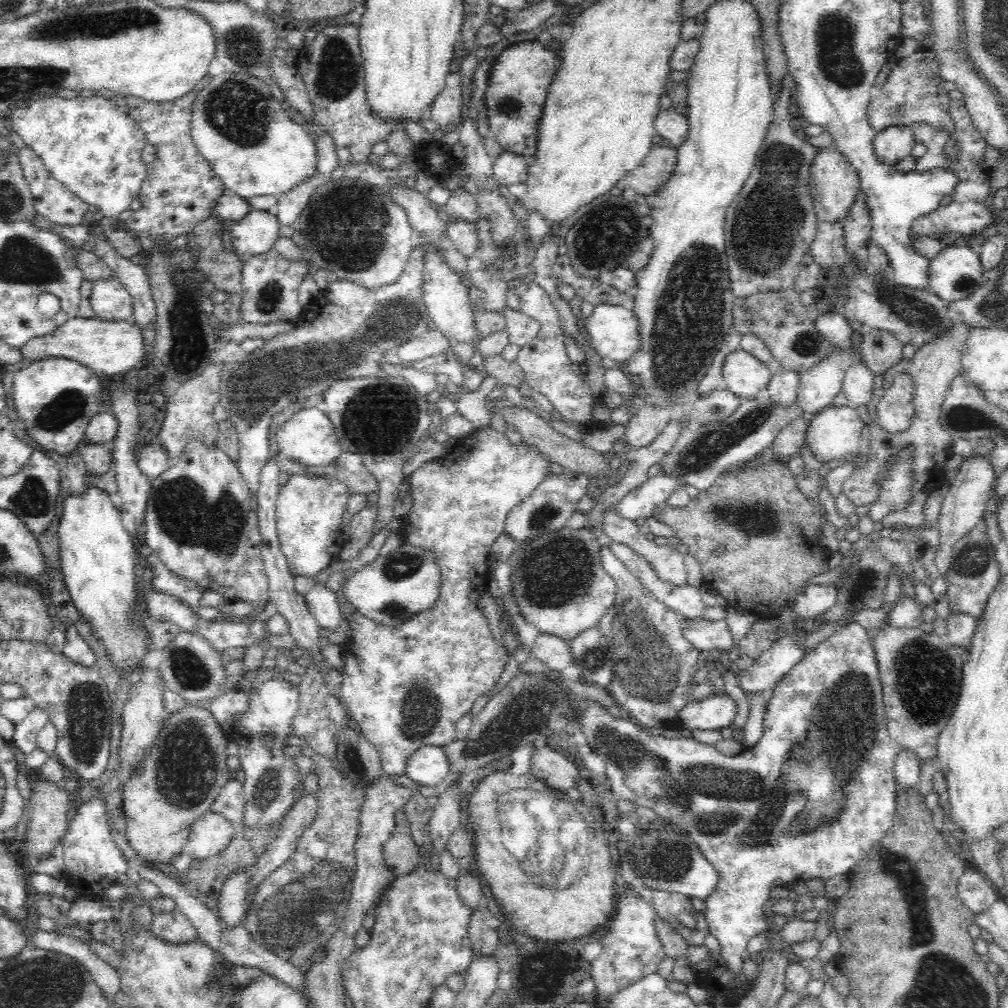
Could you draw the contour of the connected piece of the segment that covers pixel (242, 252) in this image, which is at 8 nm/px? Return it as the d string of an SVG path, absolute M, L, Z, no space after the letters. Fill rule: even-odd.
M252 210L232 226L231 243L235 254L242 259L264 254L274 247L281 226L276 213L270 210Z

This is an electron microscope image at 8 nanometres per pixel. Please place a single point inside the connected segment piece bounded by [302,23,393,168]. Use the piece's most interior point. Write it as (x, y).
(335, 78)

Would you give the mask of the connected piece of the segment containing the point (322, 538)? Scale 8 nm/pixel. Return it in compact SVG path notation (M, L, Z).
M290 475L282 481L277 496L276 525L280 545L294 576L316 577L331 563L339 561L339 553L346 543L340 526L350 496L346 485L322 477Z

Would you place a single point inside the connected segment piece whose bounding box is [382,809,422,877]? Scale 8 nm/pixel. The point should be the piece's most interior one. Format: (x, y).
(399, 852)

